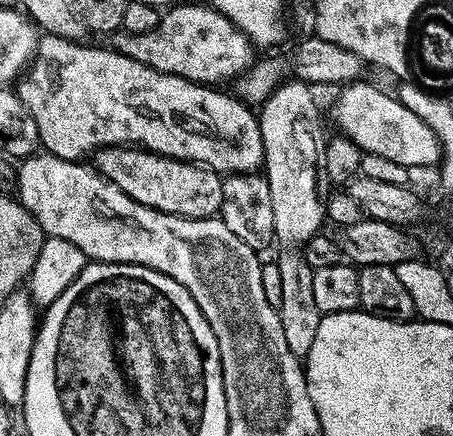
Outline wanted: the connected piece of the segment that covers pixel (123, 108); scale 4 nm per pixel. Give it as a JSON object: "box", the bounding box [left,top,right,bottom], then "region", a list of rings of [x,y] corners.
{"box":[16,36,264,175],"region":[[[43,36],[38,42],[36,52],[36,64],[38,63],[38,73],[23,72],[16,81],[16,92],[19,99],[28,107],[32,119],[36,119],[36,131],[41,148],[65,161],[82,161],[87,155],[93,154],[99,149],[107,149],[109,145],[124,145],[127,147],[137,147],[149,149],[151,153],[159,153],[165,157],[175,157],[181,161],[192,161],[195,165],[205,165],[207,169],[213,169],[219,175],[229,175],[232,173],[252,173],[263,168],[264,143],[260,135],[258,118],[255,110],[247,105],[245,101],[237,96],[229,97],[226,93],[221,93],[221,88],[209,85],[200,85],[196,81],[189,81],[183,77],[178,77],[174,73],[161,73],[136,59],[128,59],[128,55],[117,53],[112,47],[106,49],[93,49],[89,43],[79,43],[69,41],[66,38]]]}

